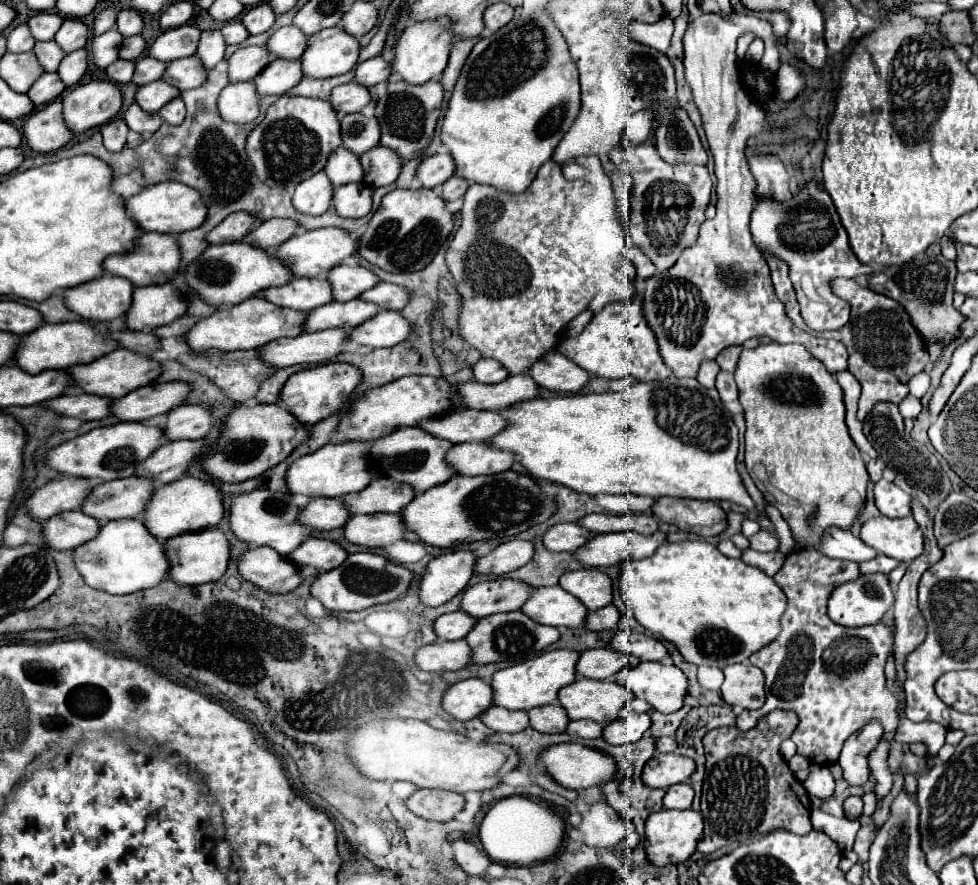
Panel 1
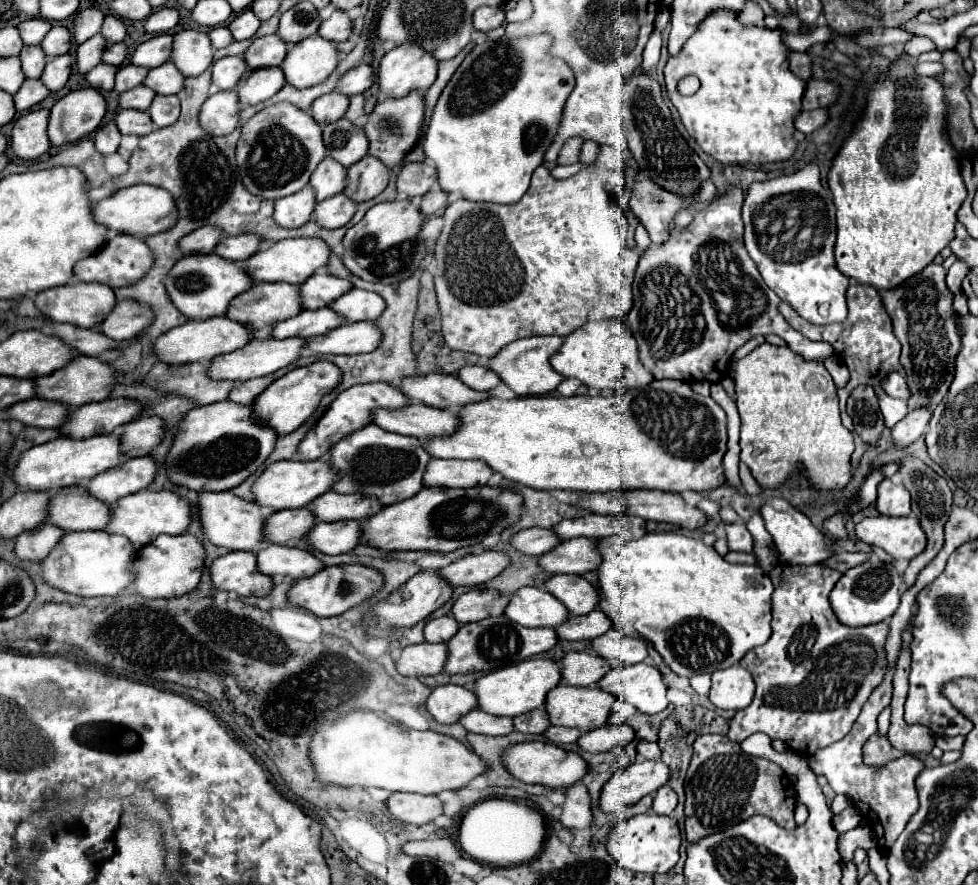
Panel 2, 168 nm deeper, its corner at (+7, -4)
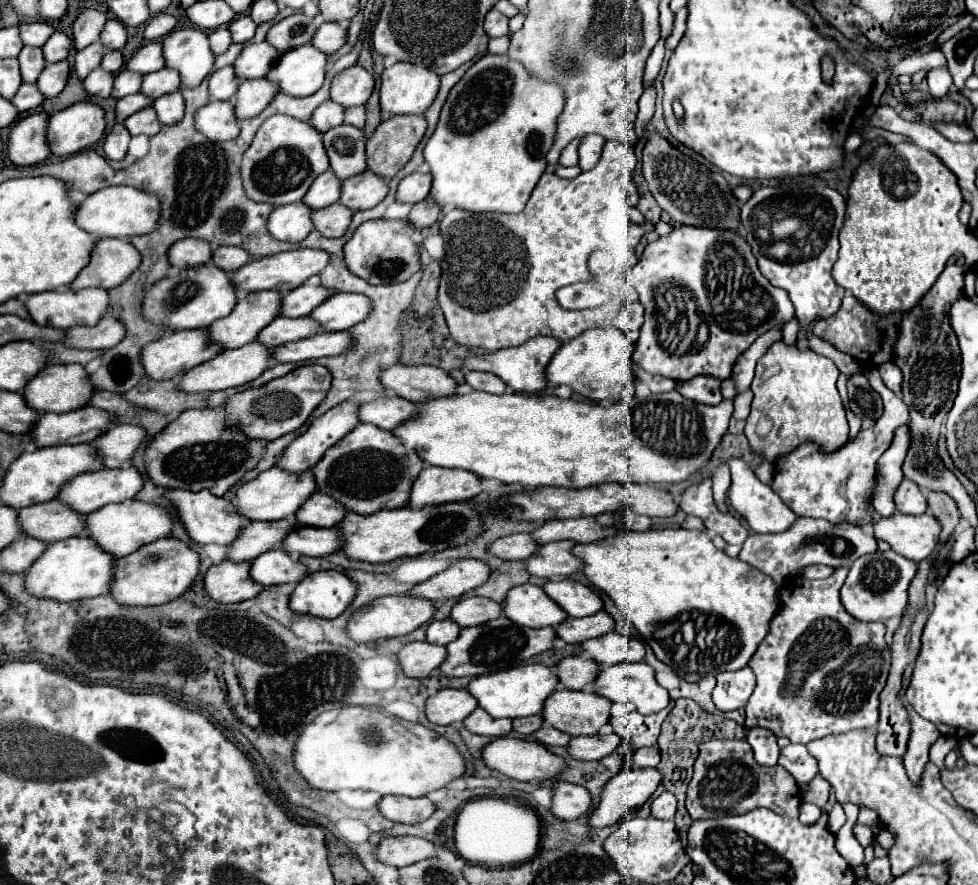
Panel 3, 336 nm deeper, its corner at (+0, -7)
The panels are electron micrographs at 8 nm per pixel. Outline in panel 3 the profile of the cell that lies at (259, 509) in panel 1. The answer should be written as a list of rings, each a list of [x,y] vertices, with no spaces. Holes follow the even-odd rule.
[[[167,490],[167,498],[177,506],[177,512],[189,532],[189,536],[197,542],[197,544],[225,544],[229,546],[233,540],[237,540],[241,528],[245,528],[245,524],[249,520],[245,520],[245,516],[241,516],[235,508],[233,502],[229,502],[227,498],[219,498],[215,494],[209,494],[209,490],[201,490],[201,492],[189,492],[189,490]]]

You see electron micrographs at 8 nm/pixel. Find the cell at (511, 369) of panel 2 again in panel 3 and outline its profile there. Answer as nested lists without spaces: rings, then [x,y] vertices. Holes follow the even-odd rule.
[[[537,336],[521,346],[515,348],[503,348],[491,354],[483,354],[483,356],[471,356],[465,366],[467,370],[481,370],[481,372],[491,372],[495,376],[499,376],[509,388],[513,388],[515,392],[525,392],[525,394],[537,394],[547,386],[547,378],[545,378],[545,368],[551,362],[555,350],[561,346],[561,342],[557,338],[549,338],[549,336]]]

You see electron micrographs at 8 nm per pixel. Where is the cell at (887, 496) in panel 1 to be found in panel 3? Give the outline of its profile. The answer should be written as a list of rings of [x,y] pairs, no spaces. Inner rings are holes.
[[[907,478],[897,486],[893,500],[895,500],[897,512],[901,512],[901,514],[923,514],[927,508],[925,494],[917,488],[915,482],[911,482]]]

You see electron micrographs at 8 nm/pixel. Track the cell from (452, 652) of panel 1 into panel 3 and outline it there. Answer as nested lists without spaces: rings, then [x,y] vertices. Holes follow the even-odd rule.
[[[421,642],[421,644],[405,644],[399,654],[399,664],[409,678],[427,678],[431,676],[447,658],[445,646]]]

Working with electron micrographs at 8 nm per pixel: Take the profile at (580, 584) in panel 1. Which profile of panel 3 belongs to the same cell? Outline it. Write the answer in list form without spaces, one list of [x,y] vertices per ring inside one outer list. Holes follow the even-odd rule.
[[[571,578],[551,580],[543,586],[543,590],[547,592],[547,596],[551,600],[555,600],[573,618],[591,616],[591,614],[597,614],[599,610],[603,610],[601,598],[591,588],[587,588],[581,582],[575,582]]]

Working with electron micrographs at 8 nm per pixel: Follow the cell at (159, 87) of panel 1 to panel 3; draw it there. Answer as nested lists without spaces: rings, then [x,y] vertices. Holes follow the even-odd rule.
[[[137,92],[137,94],[131,94],[131,96],[125,96],[117,102],[117,122],[123,122],[125,118],[129,118],[131,114],[147,108],[153,104],[153,98]]]

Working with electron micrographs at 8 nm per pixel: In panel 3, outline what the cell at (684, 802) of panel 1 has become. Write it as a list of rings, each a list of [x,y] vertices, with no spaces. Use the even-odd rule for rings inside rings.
[[[663,792],[651,802],[651,816],[659,820],[671,820],[677,812],[677,800],[671,792]]]

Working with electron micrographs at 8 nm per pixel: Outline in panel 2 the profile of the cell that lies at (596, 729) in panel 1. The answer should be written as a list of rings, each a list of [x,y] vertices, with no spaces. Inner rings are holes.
[[[548,727],[546,731],[544,731],[544,737],[548,737],[552,743],[556,743],[556,745],[562,745],[562,743],[576,743],[578,741],[578,735],[580,735],[580,731],[578,729],[570,729],[570,727]]]

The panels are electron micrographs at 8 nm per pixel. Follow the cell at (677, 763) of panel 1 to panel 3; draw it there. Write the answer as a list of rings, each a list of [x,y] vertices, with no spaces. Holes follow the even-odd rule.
[[[625,768],[605,784],[601,802],[589,818],[591,826],[603,828],[639,810],[657,790],[663,776],[657,768]]]

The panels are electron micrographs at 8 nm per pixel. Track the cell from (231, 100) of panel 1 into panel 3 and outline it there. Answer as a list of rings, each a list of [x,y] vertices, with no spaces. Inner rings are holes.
[[[209,102],[195,114],[195,126],[201,130],[209,140],[235,140],[239,136],[239,120],[235,116],[233,102]]]

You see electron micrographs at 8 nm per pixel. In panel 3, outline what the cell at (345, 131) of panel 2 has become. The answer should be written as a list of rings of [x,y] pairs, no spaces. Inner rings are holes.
[[[349,124],[335,126],[323,134],[323,146],[329,156],[331,170],[339,176],[339,180],[345,180],[367,168],[365,142],[367,138],[363,130]]]

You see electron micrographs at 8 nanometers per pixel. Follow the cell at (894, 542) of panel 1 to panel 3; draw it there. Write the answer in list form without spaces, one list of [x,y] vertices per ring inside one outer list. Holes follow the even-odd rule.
[[[895,512],[873,524],[873,532],[875,538],[889,542],[893,552],[917,564],[937,548],[941,526],[931,514],[903,516]]]

